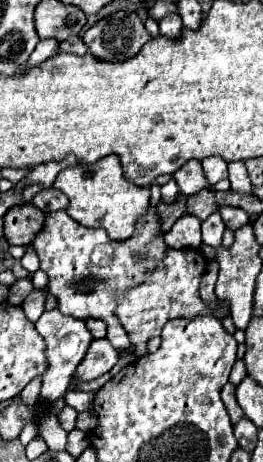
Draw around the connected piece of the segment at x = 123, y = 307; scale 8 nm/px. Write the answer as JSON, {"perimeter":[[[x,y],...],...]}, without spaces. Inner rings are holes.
{"perimeter":[[[168,247],[166,259],[152,271],[152,275],[142,285],[128,291],[128,295],[124,295],[124,299],[120,299],[120,303],[116,307],[116,315],[122,323],[122,327],[126,329],[132,345],[136,347],[134,353],[138,357],[142,357],[146,353],[146,341],[150,337],[160,335],[162,327],[170,319],[176,319],[176,317],[190,319],[200,313],[212,313],[216,317],[222,317],[228,313],[226,303],[220,303],[218,309],[210,309],[202,303],[202,299],[198,295],[198,285],[200,285],[202,273],[204,273],[204,257],[198,249],[170,249]]]}

